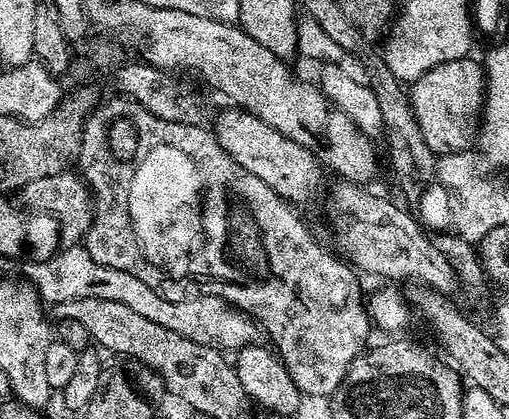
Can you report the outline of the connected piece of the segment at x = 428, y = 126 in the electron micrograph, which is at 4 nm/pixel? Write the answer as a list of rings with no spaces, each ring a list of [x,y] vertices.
[[[467,56],[436,65],[409,87],[411,108],[424,142],[437,155],[465,151],[477,137],[477,116],[485,100],[486,74],[483,63],[473,58]]]

